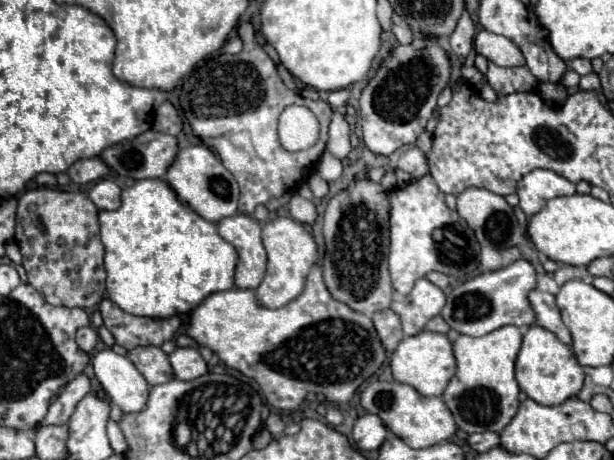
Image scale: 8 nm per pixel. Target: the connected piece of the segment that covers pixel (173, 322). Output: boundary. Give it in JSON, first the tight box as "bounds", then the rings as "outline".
{"bounds":[98,299,182,349],"outline":[[[110,299],[100,301],[98,305],[104,325],[114,335],[116,343],[134,349],[138,345],[162,345],[170,339],[182,325],[180,317],[168,317],[162,321],[150,319],[150,317],[134,317],[126,311],[122,311],[118,305],[114,305]]]}

